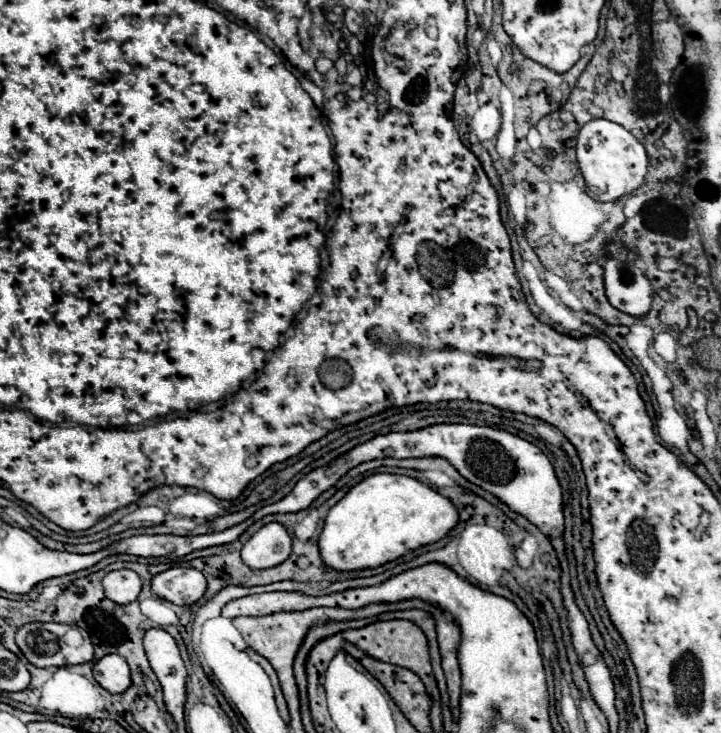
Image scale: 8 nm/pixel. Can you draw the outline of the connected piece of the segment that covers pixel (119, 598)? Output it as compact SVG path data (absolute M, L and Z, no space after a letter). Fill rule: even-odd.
M114 570L102 578L104 594L116 604L128 604L138 598L142 590L142 578L132 570Z

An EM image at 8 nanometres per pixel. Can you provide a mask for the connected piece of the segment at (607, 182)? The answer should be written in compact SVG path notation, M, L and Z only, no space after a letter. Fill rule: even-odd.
M590 120L580 128L576 142L578 166L586 180L588 194L594 200L614 202L642 186L648 168L648 156L644 146L626 128L610 120Z

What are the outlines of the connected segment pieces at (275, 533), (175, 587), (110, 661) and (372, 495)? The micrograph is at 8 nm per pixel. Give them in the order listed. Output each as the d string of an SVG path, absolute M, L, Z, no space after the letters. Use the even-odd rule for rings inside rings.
M280 522L262 526L244 546L242 560L256 570L282 564L292 552L292 536Z
M174 566L152 578L152 590L172 604L188 606L204 596L206 578L196 568Z
M108 654L94 664L96 682L110 694L122 694L130 688L130 668L126 660L118 654Z
M372 474L358 482L330 508L318 540L322 562L336 570L376 568L396 560L408 550L442 540L460 516L456 506L434 488L400 474Z

